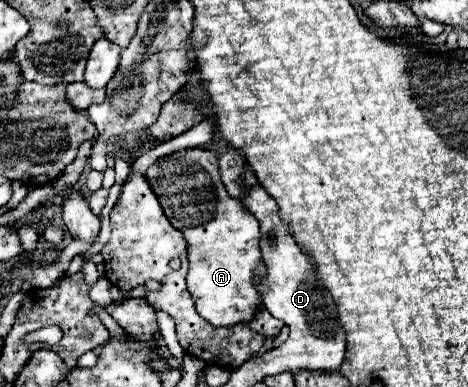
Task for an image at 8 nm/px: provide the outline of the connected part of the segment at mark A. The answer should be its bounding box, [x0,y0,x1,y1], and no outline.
[144,148,264,326]

